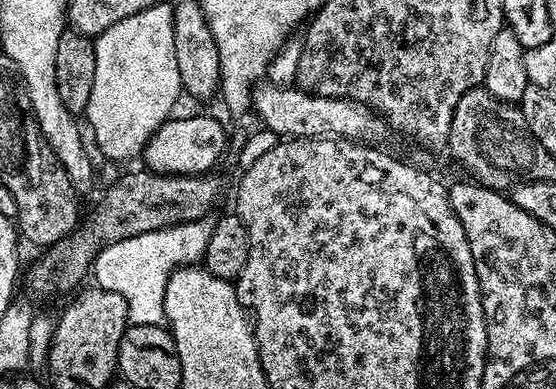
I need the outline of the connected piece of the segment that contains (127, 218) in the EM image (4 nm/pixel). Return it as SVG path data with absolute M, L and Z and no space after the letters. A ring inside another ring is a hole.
M139 170L118 176L105 189L96 208L89 215L87 212L84 231L82 227L41 254L44 256L28 271L28 287L34 294L56 295L62 289L76 286L87 271L89 274L93 270L98 253L109 243L211 216L224 191L216 173L159 175L157 171Z

